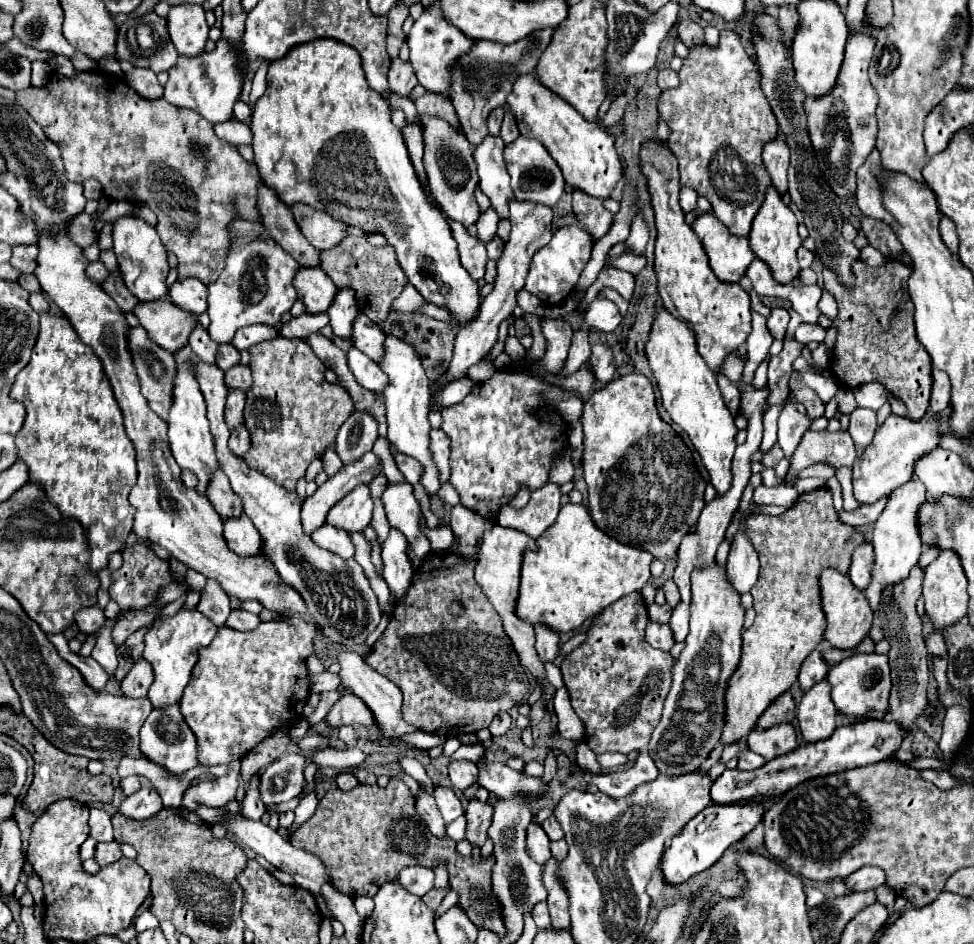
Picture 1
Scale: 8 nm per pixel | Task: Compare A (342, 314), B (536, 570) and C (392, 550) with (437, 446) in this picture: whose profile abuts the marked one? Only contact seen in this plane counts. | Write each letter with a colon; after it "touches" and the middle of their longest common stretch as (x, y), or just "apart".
A: apart
B: apart
C: apart

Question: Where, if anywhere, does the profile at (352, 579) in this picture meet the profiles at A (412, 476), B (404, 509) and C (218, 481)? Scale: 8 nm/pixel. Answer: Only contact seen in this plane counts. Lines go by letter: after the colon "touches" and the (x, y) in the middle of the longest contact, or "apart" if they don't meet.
A: apart
B: apart
C: touches (231, 487)

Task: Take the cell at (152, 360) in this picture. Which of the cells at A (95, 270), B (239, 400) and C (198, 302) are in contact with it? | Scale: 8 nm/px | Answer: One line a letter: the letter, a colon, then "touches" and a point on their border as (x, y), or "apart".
A: apart
B: apart
C: apart

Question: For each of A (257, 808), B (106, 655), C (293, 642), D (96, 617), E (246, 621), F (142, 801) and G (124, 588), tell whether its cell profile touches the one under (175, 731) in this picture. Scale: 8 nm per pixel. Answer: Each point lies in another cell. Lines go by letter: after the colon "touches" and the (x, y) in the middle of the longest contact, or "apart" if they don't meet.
A: apart
B: apart
C: touches (191, 731)
D: apart
E: apart
F: apart
G: apart

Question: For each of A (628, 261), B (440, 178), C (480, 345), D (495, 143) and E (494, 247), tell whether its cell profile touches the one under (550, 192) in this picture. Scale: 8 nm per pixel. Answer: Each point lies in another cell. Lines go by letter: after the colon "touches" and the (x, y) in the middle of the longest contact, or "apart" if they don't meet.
A: apart
B: apart
C: touches (533, 201)
D: touches (508, 172)
E: apart

